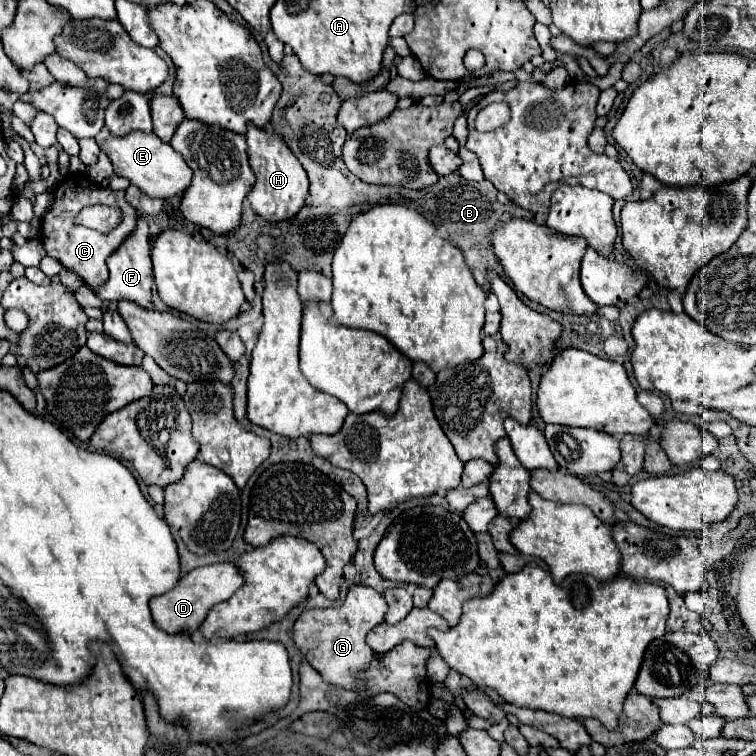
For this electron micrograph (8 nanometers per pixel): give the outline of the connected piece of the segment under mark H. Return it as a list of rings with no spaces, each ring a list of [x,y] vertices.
[[[248,124],[246,142],[248,142],[250,168],[256,176],[256,184],[246,196],[252,210],[270,222],[290,220],[304,206],[304,196],[308,192],[306,170],[296,160],[292,150],[286,146],[282,136],[276,136],[276,132],[272,130],[264,130],[264,128],[256,128],[254,124]]]

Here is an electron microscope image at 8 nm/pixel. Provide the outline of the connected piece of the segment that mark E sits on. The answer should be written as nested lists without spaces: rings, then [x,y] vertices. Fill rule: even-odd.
[[[128,132],[128,136],[108,136],[102,142],[102,150],[108,154],[114,166],[114,174],[128,178],[134,186],[138,186],[148,196],[170,198],[182,194],[190,186],[192,180],[190,166],[170,144],[162,142],[156,134]]]

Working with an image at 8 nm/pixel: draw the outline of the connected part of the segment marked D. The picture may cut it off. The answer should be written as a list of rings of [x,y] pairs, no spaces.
[[[224,562],[224,564],[212,564],[212,566],[202,566],[202,568],[194,568],[192,572],[184,574],[176,586],[172,590],[168,590],[166,594],[154,596],[150,600],[150,610],[152,610],[152,620],[154,624],[168,632],[168,634],[176,634],[176,632],[188,632],[192,634],[208,616],[210,608],[216,602],[228,600],[238,588],[240,584],[244,584],[240,572],[236,570],[236,566],[232,562]]]

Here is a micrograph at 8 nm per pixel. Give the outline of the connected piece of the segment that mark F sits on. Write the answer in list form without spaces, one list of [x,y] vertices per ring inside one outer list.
[[[138,218],[138,224],[132,232],[132,236],[128,236],[128,240],[124,240],[124,244],[120,244],[118,252],[112,252],[112,256],[108,256],[108,270],[110,270],[110,278],[108,282],[104,282],[98,290],[96,296],[100,300],[130,300],[140,304],[142,308],[152,308],[152,282],[154,282],[154,274],[152,274],[152,260],[150,260],[150,234],[148,234],[148,222],[146,218]]]

